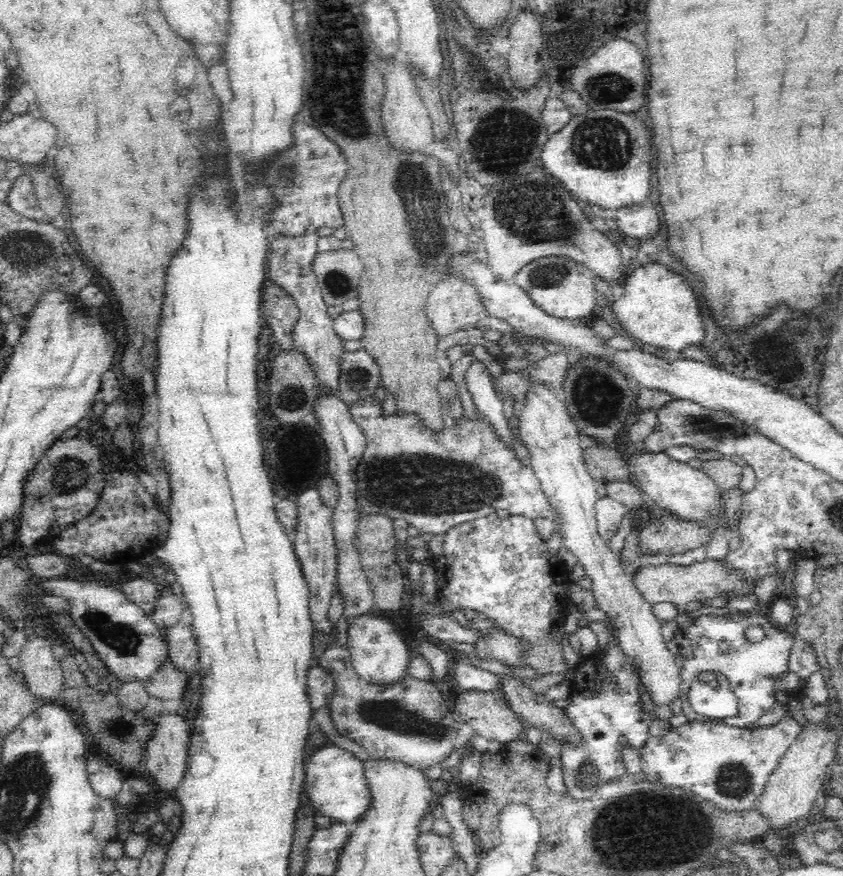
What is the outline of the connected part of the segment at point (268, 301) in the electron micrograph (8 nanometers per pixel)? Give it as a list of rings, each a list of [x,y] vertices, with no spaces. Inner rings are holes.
[[[268,280],[264,286],[264,304],[261,304],[264,324],[270,328],[280,351],[294,354],[296,341],[294,330],[300,320],[298,301],[283,286]]]

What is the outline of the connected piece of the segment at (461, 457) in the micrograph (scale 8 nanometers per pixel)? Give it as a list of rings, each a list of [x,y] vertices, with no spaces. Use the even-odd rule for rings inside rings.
[[[374,393],[355,401],[345,403],[350,418],[358,425],[364,435],[364,448],[355,468],[355,507],[357,520],[370,514],[383,514],[392,518],[405,518],[408,523],[424,532],[444,534],[452,526],[495,513],[498,508],[505,508],[510,515],[522,515],[528,518],[542,518],[552,522],[554,532],[562,532],[566,526],[564,513],[552,502],[535,470],[526,460],[522,460],[498,434],[496,425],[490,417],[476,406],[474,416],[464,408],[462,416],[452,426],[432,429],[424,417],[416,410],[396,410],[395,414],[382,412],[382,400]]]

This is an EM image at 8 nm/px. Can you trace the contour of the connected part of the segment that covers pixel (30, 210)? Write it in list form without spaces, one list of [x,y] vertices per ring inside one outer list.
[[[25,173],[13,180],[12,188],[8,190],[5,203],[17,214],[31,220],[47,219],[46,212],[41,208],[32,178]]]

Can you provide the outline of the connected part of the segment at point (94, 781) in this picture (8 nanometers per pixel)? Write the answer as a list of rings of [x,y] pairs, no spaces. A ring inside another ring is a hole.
[[[88,752],[86,754],[88,764],[89,781],[96,793],[102,796],[114,797],[123,787],[122,774],[112,768],[106,760],[102,760],[98,754]]]

